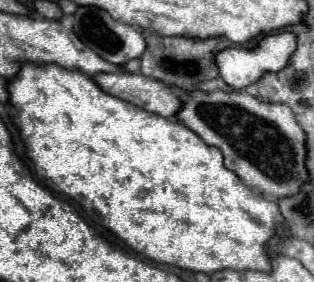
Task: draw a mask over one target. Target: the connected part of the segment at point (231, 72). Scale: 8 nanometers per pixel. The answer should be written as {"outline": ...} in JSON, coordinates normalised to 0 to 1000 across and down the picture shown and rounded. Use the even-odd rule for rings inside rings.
{"outline":[[[882,117],[882,124],[850,124],[831,138],[831,152],[787,181],[787,174],[710,174],[685,188],[691,238],[704,252],[704,280],[736,309],[736,316],[780,316],[806,287],[818,287],[844,252],[889,252],[920,223],[927,188],[939,181],[939,124],[933,117]]]}

